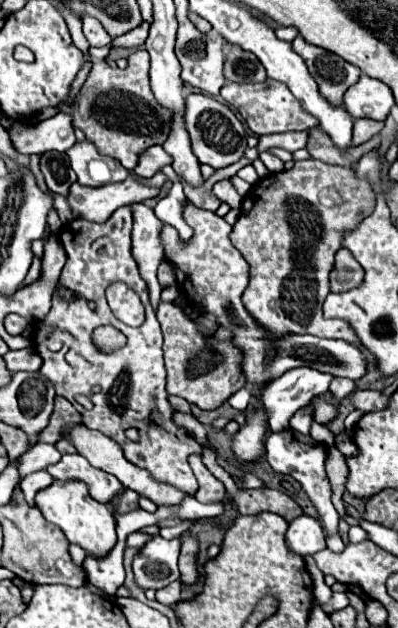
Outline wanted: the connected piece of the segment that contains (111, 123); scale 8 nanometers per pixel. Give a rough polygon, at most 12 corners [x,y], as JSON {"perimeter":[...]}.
{"perimeter":[[149,53],[95,61],[63,111],[99,153],[133,171],[163,145],[171,111]]}

